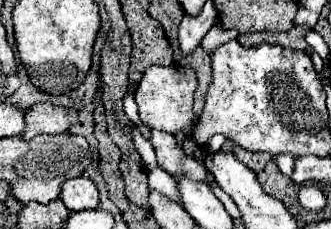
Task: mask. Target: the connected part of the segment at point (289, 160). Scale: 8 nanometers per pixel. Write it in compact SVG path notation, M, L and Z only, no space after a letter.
M276 155L274 161L278 163L278 167L284 175L291 177L295 165L295 159L292 155Z

